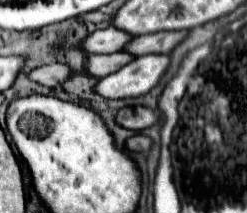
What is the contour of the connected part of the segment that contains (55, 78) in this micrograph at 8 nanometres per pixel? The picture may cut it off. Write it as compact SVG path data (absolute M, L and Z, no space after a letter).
M49 64L49 66L39 66L39 68L31 70L27 74L27 78L31 82L37 82L37 84L53 88L55 84L61 84L67 78L67 74L69 74L67 66L63 66L63 64Z

